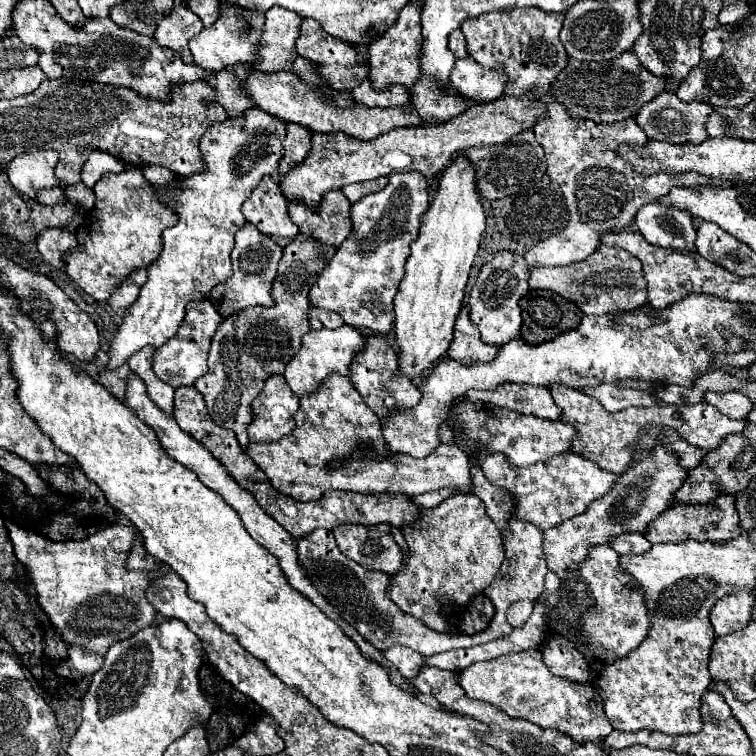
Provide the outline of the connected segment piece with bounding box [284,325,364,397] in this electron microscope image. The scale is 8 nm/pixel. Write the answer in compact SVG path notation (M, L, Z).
M342 325L338 329L318 329L318 331L308 331L304 335L302 347L300 351L288 361L288 367L284 371L284 377L290 385L290 389L302 397L306 393L316 391L316 387L322 383L322 379L330 373L340 373L344 377L348 377L348 365L352 361L352 355L358 353L364 347L364 337L358 329L350 327L350 325Z

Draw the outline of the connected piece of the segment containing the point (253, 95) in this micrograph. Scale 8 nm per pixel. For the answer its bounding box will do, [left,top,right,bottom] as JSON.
[244,71,422,139]

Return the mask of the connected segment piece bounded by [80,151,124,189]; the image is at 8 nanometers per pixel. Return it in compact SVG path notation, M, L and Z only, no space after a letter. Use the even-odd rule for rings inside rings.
M92 151L86 157L86 163L84 163L80 175L82 175L84 185L88 185L92 189L104 173L122 173L122 171L124 171L124 163L120 159L112 157L110 153L104 153L104 151Z

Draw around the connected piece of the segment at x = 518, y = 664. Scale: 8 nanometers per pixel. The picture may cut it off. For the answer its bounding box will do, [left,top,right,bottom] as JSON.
[460,649,612,741]

